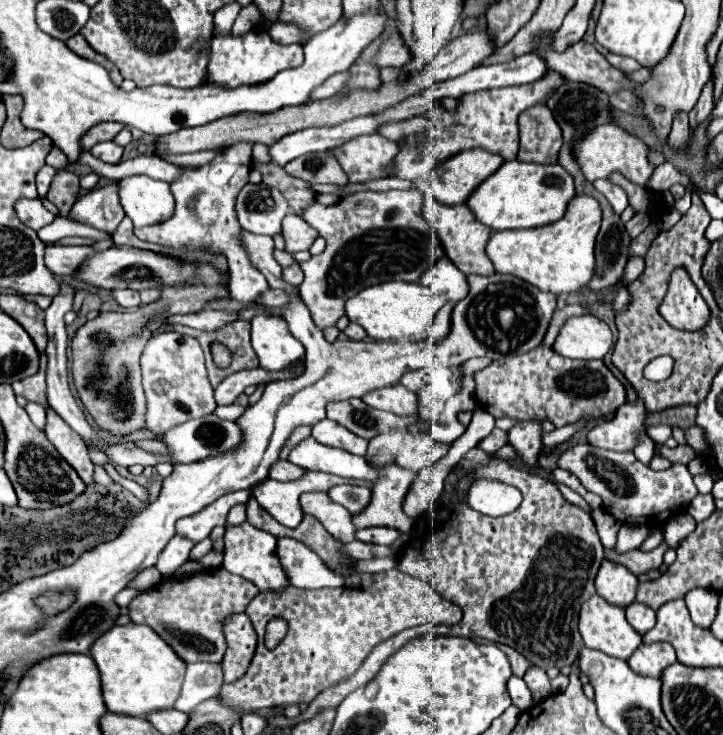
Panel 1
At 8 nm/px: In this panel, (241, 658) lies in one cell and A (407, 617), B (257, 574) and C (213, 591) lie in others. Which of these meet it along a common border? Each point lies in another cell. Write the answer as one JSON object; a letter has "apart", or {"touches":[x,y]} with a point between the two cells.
{"A":{"touches":[255,649]},"B":"apart","C":{"touches":[224,631]}}

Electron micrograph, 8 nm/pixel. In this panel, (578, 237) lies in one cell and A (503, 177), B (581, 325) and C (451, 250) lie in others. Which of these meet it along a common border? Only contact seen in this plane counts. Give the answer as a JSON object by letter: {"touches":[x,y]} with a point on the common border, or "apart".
{"A":{"touches":[540,225]},"B":"apart","C":{"touches":[487,253]}}

